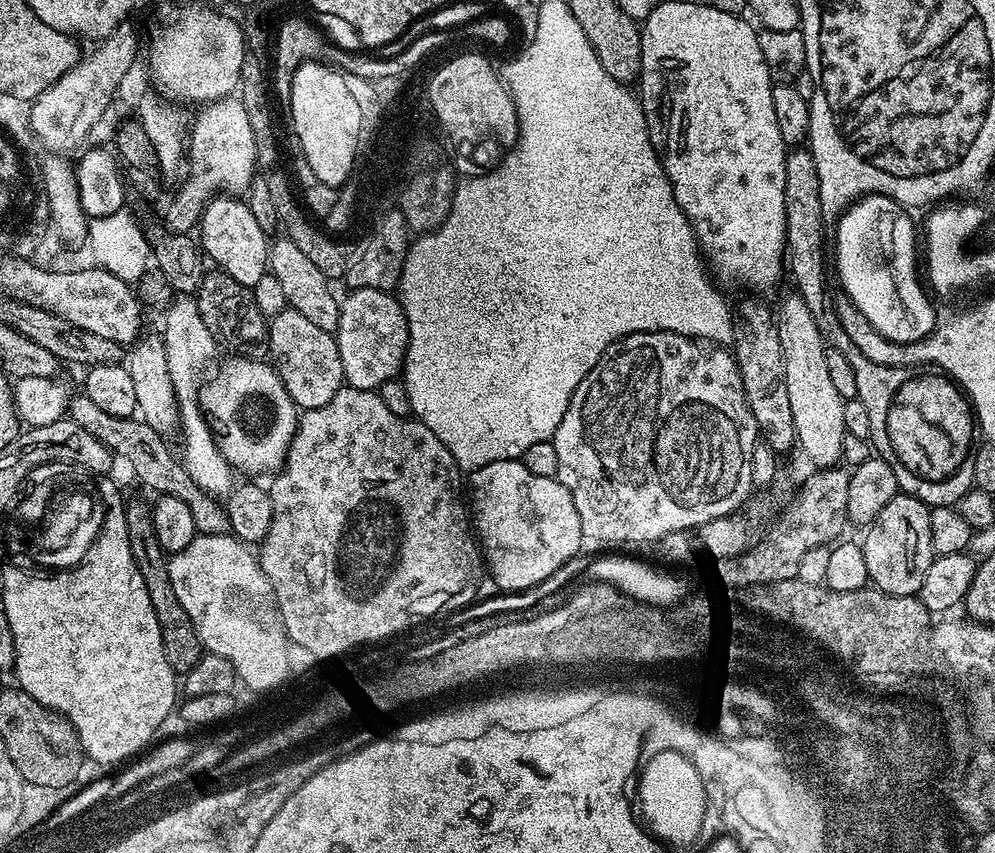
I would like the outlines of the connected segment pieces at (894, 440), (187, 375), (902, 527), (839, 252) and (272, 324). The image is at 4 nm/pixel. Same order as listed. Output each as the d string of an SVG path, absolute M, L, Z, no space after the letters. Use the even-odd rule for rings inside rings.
M881 362L878 365L878 384L908 384L902 392L902 400L906 404L914 406L914 422L916 424L886 424L886 446L892 447L892 452L884 452L880 458L884 459L894 472L905 472L912 478L924 482L924 484L940 484L940 476L946 476L948 472L952 476L962 474L962 469L969 467L970 453L973 451L972 435L977 435L978 428L974 423L972 405L965 393L947 375L936 370L917 370L912 366L899 366L891 368L888 362Z
M195 314L189 316L172 316L162 327L164 345L170 366L170 378L177 396L177 406L180 410L178 432L184 435L184 452L182 463L192 481L197 484L209 497L223 497L234 487L234 469L228 459L220 453L212 428L200 408L200 390L205 379L204 371L208 363L216 356L218 341L206 330L206 322Z
M897 494L887 502L872 520L864 533L862 547L866 558L866 570L871 587L878 588L888 596L916 596L926 570L934 559L930 542L930 514L932 508L918 498Z
M862 196L834 224L836 272L848 295L847 303L862 314L865 325L871 331L873 328L877 337L895 346L925 340L938 327L933 297L916 277L918 228L916 232L907 215L911 216L904 205L889 196Z
M286 307L268 320L267 348L272 355L270 364L279 374L286 386L286 394L290 394L297 409L326 406L326 402L330 402L330 398L345 387L342 358L338 354L335 335L310 322L310 318L298 314L298 310Z

